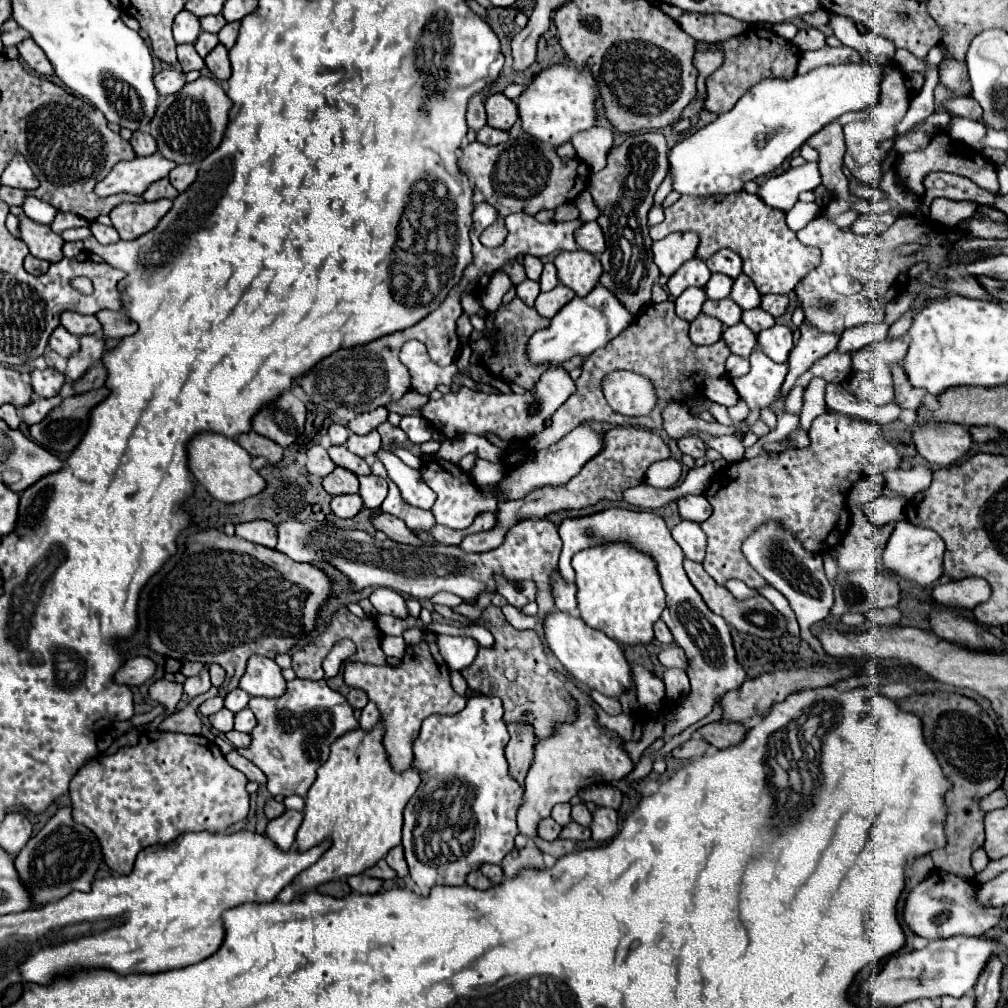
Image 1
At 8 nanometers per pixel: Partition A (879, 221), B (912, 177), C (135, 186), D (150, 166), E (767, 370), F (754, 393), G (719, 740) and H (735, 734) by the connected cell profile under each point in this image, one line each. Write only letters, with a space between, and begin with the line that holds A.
A
B
C D
E F
G H

